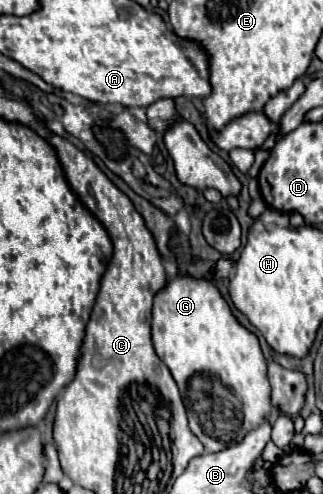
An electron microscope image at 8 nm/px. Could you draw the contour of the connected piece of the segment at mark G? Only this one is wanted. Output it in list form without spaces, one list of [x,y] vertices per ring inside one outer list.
[[[175,276],[155,296],[153,304],[153,344],[159,358],[171,370],[189,418],[191,432],[201,440],[207,452],[219,452],[239,444],[247,432],[259,428],[271,414],[271,386],[267,380],[267,362],[259,340],[243,328],[231,314],[227,302],[209,280]]]

